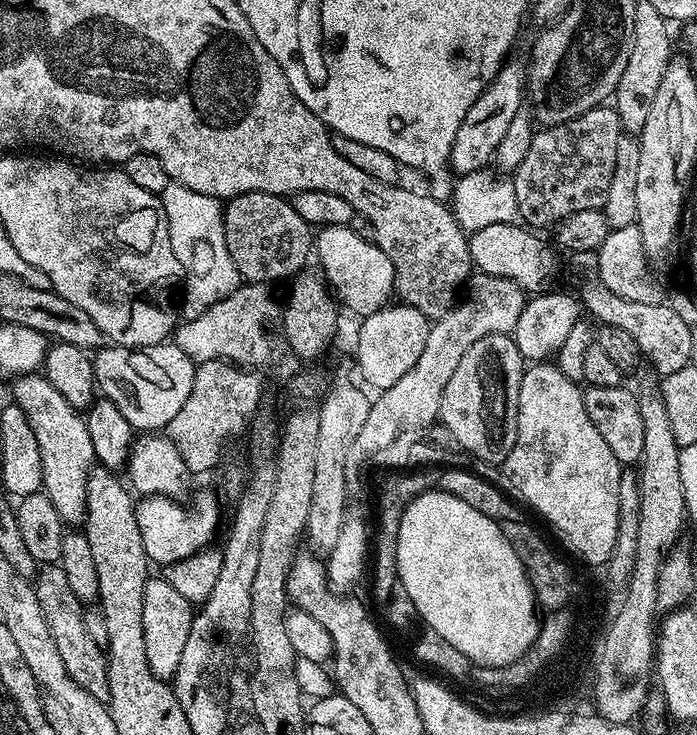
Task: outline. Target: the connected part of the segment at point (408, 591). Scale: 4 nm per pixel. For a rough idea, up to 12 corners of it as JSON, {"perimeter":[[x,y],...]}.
{"perimeter":[[439,490],[406,506],[398,584],[473,665],[541,621],[497,521]]}

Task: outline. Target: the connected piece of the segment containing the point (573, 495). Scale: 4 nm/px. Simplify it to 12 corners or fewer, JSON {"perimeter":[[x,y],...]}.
{"perimeter":[[552,362],[525,367],[502,465],[580,560],[607,565],[622,465]]}

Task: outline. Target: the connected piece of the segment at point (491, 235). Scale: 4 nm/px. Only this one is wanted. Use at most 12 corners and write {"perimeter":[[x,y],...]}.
{"perimeter":[[517,223],[469,235],[475,269],[546,292],[555,247]]}

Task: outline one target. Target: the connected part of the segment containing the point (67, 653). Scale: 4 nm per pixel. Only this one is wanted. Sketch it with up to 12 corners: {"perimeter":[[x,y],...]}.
{"perimeter":[[59,563],[34,577],[42,618],[78,686],[107,701],[108,658]]}

